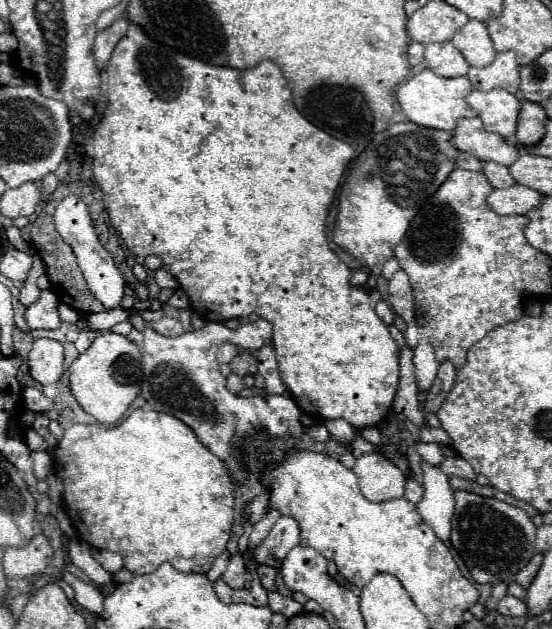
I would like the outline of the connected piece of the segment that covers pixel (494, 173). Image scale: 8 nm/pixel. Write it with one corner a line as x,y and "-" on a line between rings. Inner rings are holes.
484,162
484,168
482,172
486,174
488,182
492,184
492,188
508,188
514,184
514,178
510,176
508,168
502,166
502,164
496,164
496,162

